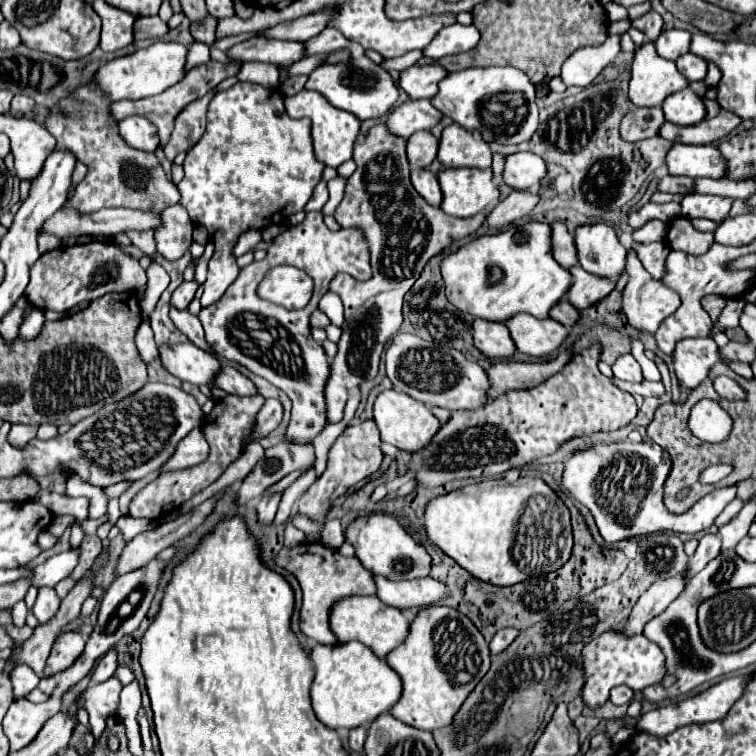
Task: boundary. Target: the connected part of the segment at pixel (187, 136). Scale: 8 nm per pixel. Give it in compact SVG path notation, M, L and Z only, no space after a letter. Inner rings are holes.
M216 90L208 92L200 100L194 100L194 104L188 104L188 108L184 108L178 114L170 142L164 146L164 154L170 162L180 152L186 152L188 148L192 148L202 138L204 128L206 128L206 108L208 108L208 102L214 98L214 94Z

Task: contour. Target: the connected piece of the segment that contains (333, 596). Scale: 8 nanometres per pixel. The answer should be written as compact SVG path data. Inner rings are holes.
M300 544L296 548L282 548L274 562L280 568L286 568L290 574L296 576L302 588L302 608L300 608L300 630L304 636L316 640L318 644L334 644L338 642L330 630L328 614L336 600L354 594L374 594L374 578L372 574L360 564L358 558L346 558L334 548L326 548L322 544Z

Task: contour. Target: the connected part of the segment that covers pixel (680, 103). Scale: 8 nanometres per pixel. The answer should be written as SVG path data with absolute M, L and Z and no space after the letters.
M690 88L686 92L674 92L674 96L668 96L662 102L662 112L668 122L680 124L680 126L698 124L706 116L704 100Z

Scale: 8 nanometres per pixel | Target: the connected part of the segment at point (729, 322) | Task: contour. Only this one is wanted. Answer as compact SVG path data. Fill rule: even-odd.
M738 298L738 300L728 300L726 308L722 310L720 314L720 320L714 322L714 330L712 334L716 332L722 332L726 328L736 328L738 326L738 320L740 320L740 314L742 314L742 308L746 306L746 298Z

